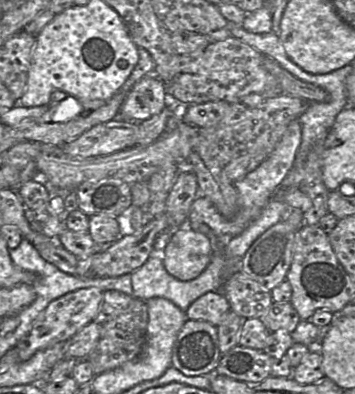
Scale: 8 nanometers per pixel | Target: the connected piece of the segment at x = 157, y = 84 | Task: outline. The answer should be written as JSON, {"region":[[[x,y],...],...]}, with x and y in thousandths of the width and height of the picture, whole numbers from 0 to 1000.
{"region":[[[420,185],[375,216],[321,302],[406,307],[448,289],[473,261],[462,211],[439,190]]]}

